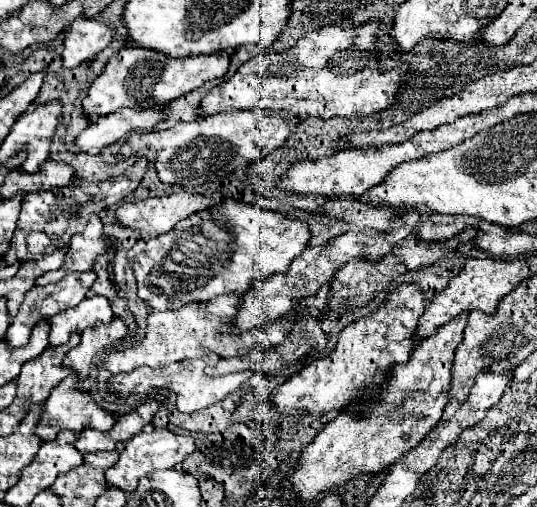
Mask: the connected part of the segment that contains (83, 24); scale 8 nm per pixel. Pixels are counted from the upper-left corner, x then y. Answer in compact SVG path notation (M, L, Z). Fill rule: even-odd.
M79 16L71 28L67 30L65 42L63 42L63 66L65 68L75 68L85 60L95 58L101 50L105 50L111 40L115 38L115 30L101 22L99 18L87 18Z

